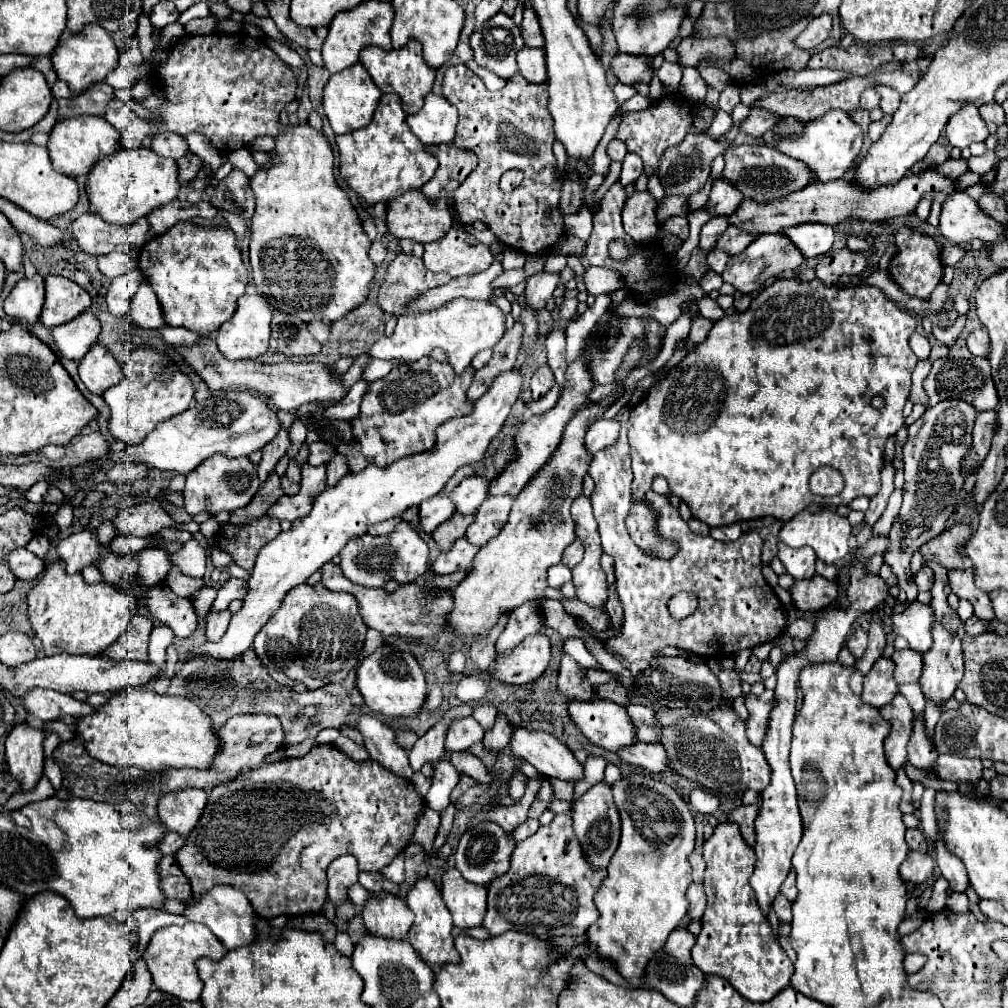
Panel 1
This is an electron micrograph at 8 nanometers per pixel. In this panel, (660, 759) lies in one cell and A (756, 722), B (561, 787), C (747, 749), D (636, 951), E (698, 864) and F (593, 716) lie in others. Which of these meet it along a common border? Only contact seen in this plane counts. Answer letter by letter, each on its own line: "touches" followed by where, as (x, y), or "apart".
A: apart
B: apart
C: touches (667, 755)
D: touches (649, 771)
E: apart
F: touches (627, 746)

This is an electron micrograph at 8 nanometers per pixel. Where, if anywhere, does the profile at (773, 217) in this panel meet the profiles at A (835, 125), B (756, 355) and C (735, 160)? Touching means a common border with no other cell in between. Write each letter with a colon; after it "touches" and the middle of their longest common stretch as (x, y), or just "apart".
A: touches (834, 180)
B: apart
C: touches (778, 197)

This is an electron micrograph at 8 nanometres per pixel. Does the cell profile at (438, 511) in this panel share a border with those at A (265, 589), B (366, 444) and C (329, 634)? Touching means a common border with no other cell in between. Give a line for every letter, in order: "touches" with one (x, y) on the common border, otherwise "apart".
A: touches (429, 498)
B: apart
C: apart

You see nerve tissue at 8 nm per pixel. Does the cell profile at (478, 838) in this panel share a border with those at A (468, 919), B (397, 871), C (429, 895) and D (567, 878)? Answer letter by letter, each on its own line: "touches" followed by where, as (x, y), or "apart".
A: touches (466, 878)
B: apart
C: apart
D: touches (508, 867)

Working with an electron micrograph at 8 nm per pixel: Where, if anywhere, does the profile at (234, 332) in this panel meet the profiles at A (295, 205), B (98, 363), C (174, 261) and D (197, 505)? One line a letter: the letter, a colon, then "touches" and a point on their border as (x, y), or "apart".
A: touches (266, 299)
B: apart
C: touches (231, 316)
D: apart

